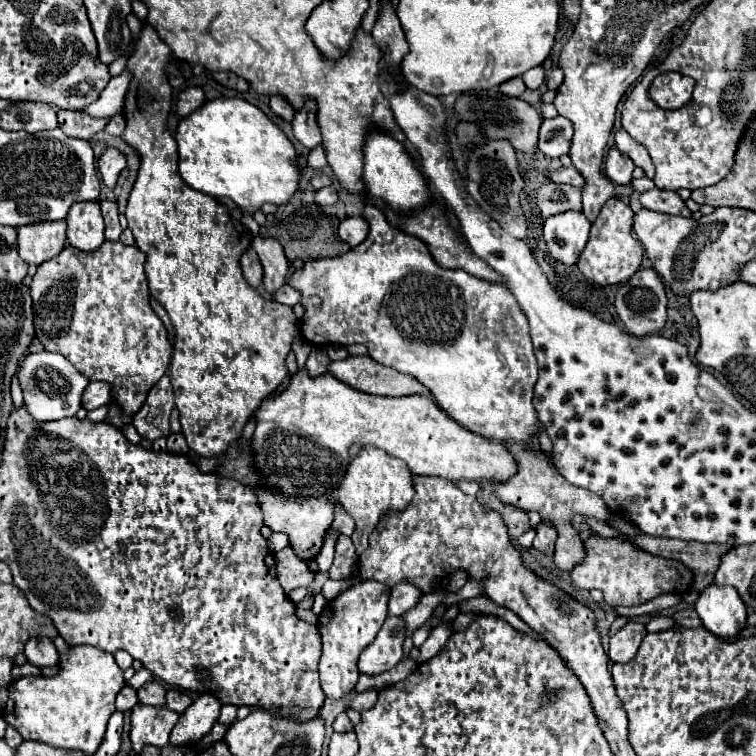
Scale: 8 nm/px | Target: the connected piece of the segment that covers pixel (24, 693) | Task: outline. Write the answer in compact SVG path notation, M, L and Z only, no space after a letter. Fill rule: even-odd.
M81 645L71 647L67 653L59 655L59 673L53 677L21 677L9 687L9 701L3 709L3 719L15 727L25 741L41 741L51 747L61 749L81 749L87 755L93 755L103 741L105 727L109 717L115 713L115 697L125 685L123 671L117 667L111 653L97 647Z

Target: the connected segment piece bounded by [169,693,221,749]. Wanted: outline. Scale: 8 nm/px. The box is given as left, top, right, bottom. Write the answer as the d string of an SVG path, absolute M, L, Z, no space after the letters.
M209 693L199 695L179 717L177 725L171 731L169 743L173 747L195 747L205 733L213 727L219 717L221 703Z

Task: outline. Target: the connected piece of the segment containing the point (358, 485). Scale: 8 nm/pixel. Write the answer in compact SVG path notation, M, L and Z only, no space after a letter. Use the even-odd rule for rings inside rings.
M363 447L355 459L347 465L345 479L341 481L341 487L337 491L337 501L341 507L353 517L355 521L355 533L351 537L357 555L361 555L367 547L367 539L371 531L375 529L379 517L391 509L403 511L411 499L413 499L413 475L405 467L401 459L393 459L391 455L385 455L385 451L377 451L377 447Z

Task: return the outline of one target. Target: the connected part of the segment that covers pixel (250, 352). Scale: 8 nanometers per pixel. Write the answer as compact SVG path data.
M143 25L141 37L135 45L137 49L127 61L127 69L131 69L133 79L125 97L125 121L127 129L121 135L125 143L131 143L141 153L141 169L137 181L131 189L125 217L129 221L129 229L133 231L137 247L147 255L145 273L149 281L149 293L155 297L167 311L173 329L175 329L175 351L171 359L171 385L175 391L175 407L181 413L183 435L187 439L189 449L199 457L217 457L225 455L229 445L241 443L241 455L237 459L221 461L215 469L219 477L231 477L249 485L259 499L259 507L263 511L263 525L271 531L283 531L289 535L289 547L303 561L311 561L317 557L323 537L329 531L335 515L335 501L331 499L273 499L273 495L261 495L257 487L253 487L253 453L249 441L239 441L243 427L257 411L257 407L267 399L283 381L287 381L287 365L285 357L291 351L291 341L299 333L299 319L293 315L293 309L271 299L265 299L257 293L257 289L249 287L241 269L239 257L251 245L251 233L239 221L231 219L229 209L215 201L215 197L205 195L189 187L177 169L177 143L173 135L167 131L167 117L171 113L171 85L165 75L167 63L175 61L169 47L159 39L159 35Z

